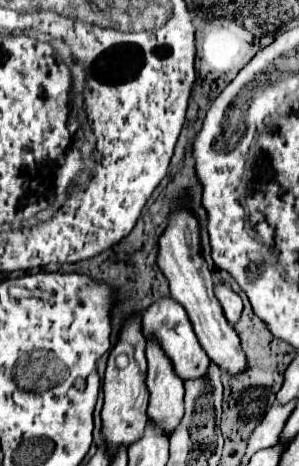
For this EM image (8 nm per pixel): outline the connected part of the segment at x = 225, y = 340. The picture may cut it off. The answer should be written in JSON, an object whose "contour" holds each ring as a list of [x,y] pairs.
{"contour":[[[181,209],[175,211],[169,219],[169,227],[165,229],[165,233],[159,239],[159,259],[157,259],[161,271],[165,273],[165,277],[169,279],[169,287],[171,287],[171,295],[183,305],[183,309],[187,311],[195,335],[201,343],[201,347],[205,349],[205,353],[209,355],[209,359],[221,367],[221,371],[227,371],[229,375],[241,375],[249,369],[247,357],[241,349],[239,337],[235,333],[235,329],[225,321],[225,315],[219,307],[219,301],[213,293],[213,273],[207,267],[203,255],[201,255],[201,247],[199,247],[199,223],[193,217],[191,211]]]}

